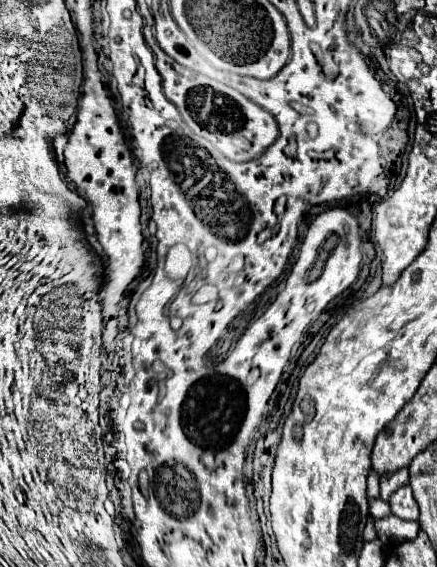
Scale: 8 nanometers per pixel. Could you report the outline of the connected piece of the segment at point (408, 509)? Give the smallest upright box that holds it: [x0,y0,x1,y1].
[390,485,418,521]

